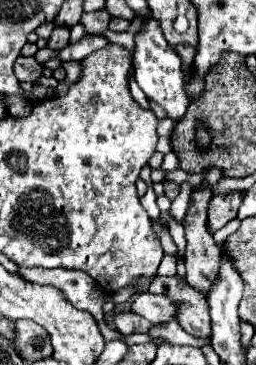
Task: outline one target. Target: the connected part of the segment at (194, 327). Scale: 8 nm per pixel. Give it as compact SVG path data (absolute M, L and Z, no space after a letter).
M179 274L175 276L155 276L151 286L151 294L161 294L173 300L175 304L175 320L183 326L185 332L207 338L211 336L211 318L207 316L207 300L201 290L193 288Z

